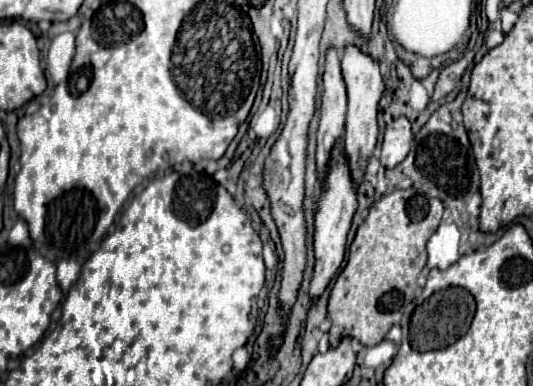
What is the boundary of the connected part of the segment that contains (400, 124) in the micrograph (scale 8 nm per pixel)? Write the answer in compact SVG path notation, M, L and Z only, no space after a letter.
M397 117L385 129L385 139L381 147L381 165L391 169L397 167L409 153L414 135L407 117Z

